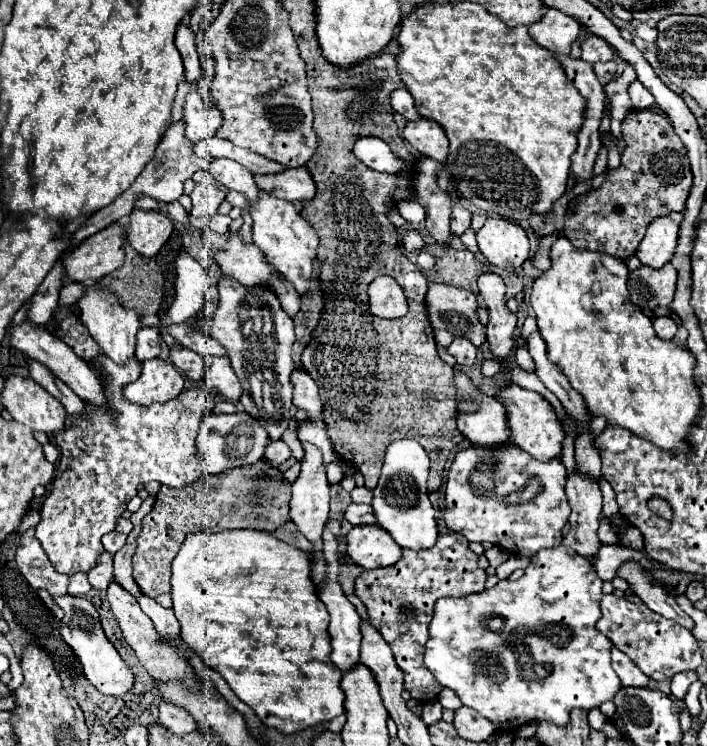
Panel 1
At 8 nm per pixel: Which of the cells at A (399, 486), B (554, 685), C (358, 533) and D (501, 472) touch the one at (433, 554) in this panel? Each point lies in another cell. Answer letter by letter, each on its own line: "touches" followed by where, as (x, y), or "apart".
A: touches (423, 549)
B: touches (428, 632)
C: touches (388, 565)
D: touches (461, 535)

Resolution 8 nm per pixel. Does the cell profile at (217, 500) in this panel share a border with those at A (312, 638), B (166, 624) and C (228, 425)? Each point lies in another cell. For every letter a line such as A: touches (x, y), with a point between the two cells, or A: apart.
A: touches (214, 532)
B: touches (148, 596)
C: touches (232, 467)

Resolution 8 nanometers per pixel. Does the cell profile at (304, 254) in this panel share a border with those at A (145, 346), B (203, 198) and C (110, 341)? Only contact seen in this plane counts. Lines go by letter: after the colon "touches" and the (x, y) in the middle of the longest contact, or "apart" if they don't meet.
A: apart
B: apart
C: apart

